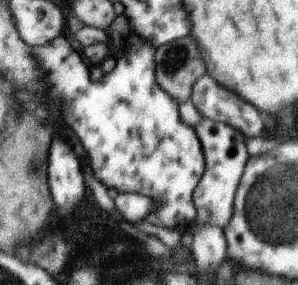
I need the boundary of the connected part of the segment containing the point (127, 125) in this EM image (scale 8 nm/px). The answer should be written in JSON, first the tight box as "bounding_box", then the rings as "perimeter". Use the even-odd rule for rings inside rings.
{"bounding_box":[40,16,206,233],"perimeter":[[[118,16],[110,26],[114,37],[113,42],[118,43],[122,49],[128,47],[126,55],[116,62],[114,71],[104,75],[100,81],[90,79],[88,67],[82,63],[78,51],[70,47],[63,34],[48,47],[40,47],[40,59],[48,63],[48,71],[52,71],[52,83],[56,83],[56,91],[64,95],[66,101],[66,115],[70,127],[78,133],[87,157],[92,161],[94,173],[99,184],[114,187],[120,193],[139,193],[146,195],[154,204],[156,221],[158,225],[166,225],[168,229],[178,230],[181,233],[196,222],[197,209],[194,203],[194,194],[202,175],[206,173],[206,161],[203,159],[200,136],[193,127],[184,123],[180,113],[180,103],[160,87],[156,79],[156,49],[146,39],[136,35],[128,17]]]}

